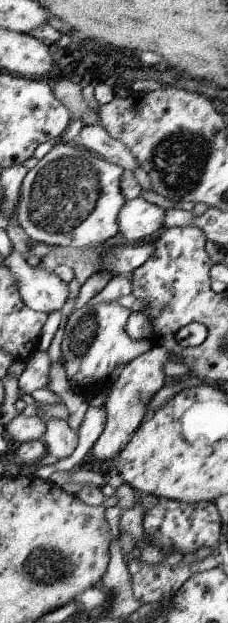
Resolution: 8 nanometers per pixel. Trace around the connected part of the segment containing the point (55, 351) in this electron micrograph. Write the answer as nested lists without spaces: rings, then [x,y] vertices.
[[[75,277],[69,281],[67,291],[69,291],[69,295],[67,295],[65,303],[63,303],[61,309],[59,309],[59,311],[61,311],[59,329],[55,331],[53,341],[51,341],[49,349],[47,349],[47,355],[49,355],[49,361],[51,361],[51,363],[49,363],[49,373],[47,373],[47,389],[49,389],[51,393],[55,393],[55,395],[61,399],[61,403],[65,403],[67,413],[69,413],[65,421],[67,421],[69,429],[77,431],[79,425],[81,425],[81,421],[83,421],[83,413],[87,411],[89,405],[87,405],[87,401],[85,401],[81,395],[77,395],[77,393],[71,391],[69,381],[67,381],[67,375],[65,375],[65,367],[63,367],[63,361],[61,361],[61,341],[63,341],[63,331],[65,331],[67,319],[69,319],[69,315],[71,315],[71,311],[73,311],[77,293],[79,293],[77,279],[75,279]]]

